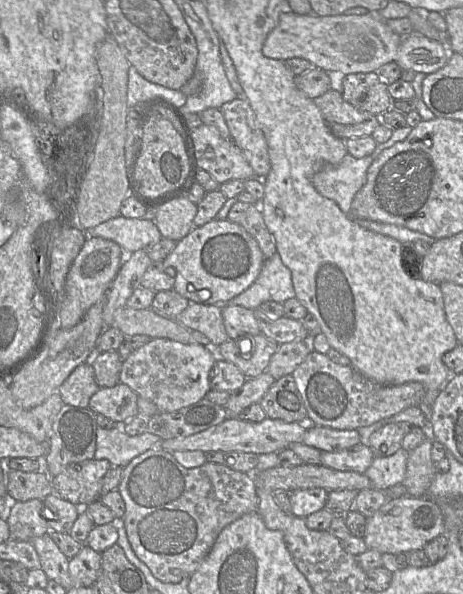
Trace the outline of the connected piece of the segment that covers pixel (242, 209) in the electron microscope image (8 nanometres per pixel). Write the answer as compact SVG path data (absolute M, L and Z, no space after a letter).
M236 201L227 216L227 220L242 226L258 243L264 259L276 253L276 243L268 230L258 204Z

